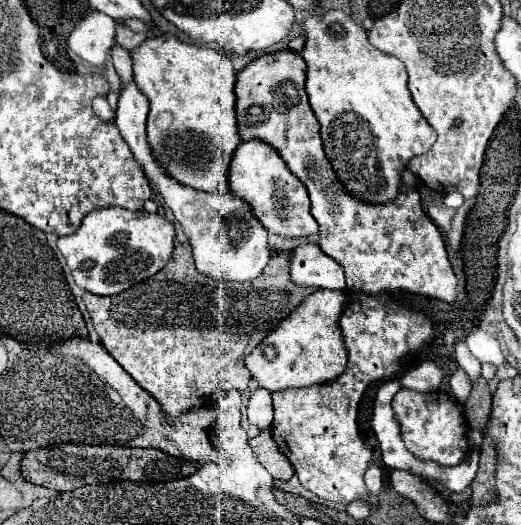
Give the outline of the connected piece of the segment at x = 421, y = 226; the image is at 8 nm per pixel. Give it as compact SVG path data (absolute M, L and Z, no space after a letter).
M283 49L251 61L237 73L237 121L243 141L261 139L273 145L289 169L307 185L311 213L319 223L319 247L335 259L347 279L347 291L393 293L407 291L453 303L457 277L447 259L443 235L423 213L417 191L401 191L393 203L369 205L355 201L337 181L319 137L319 121L305 93L305 59Z

